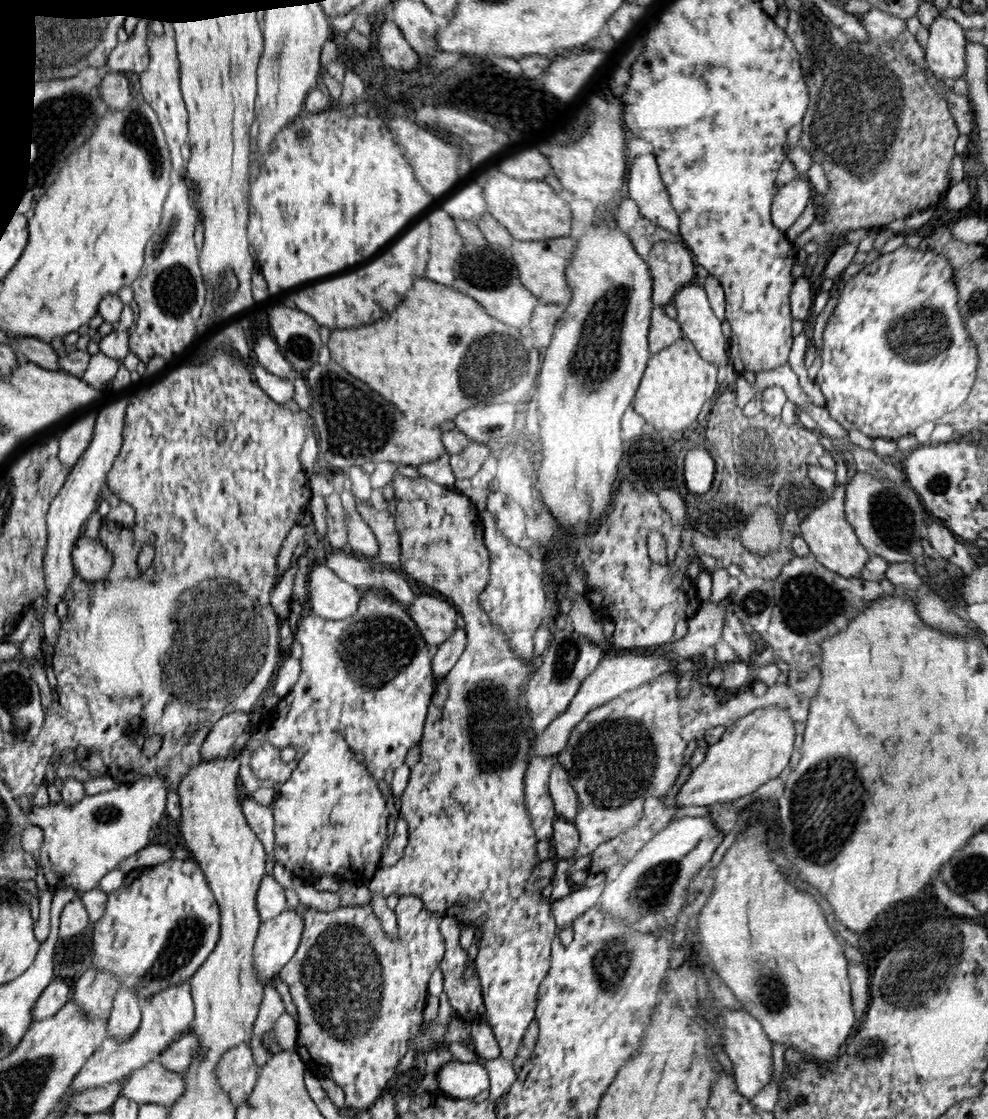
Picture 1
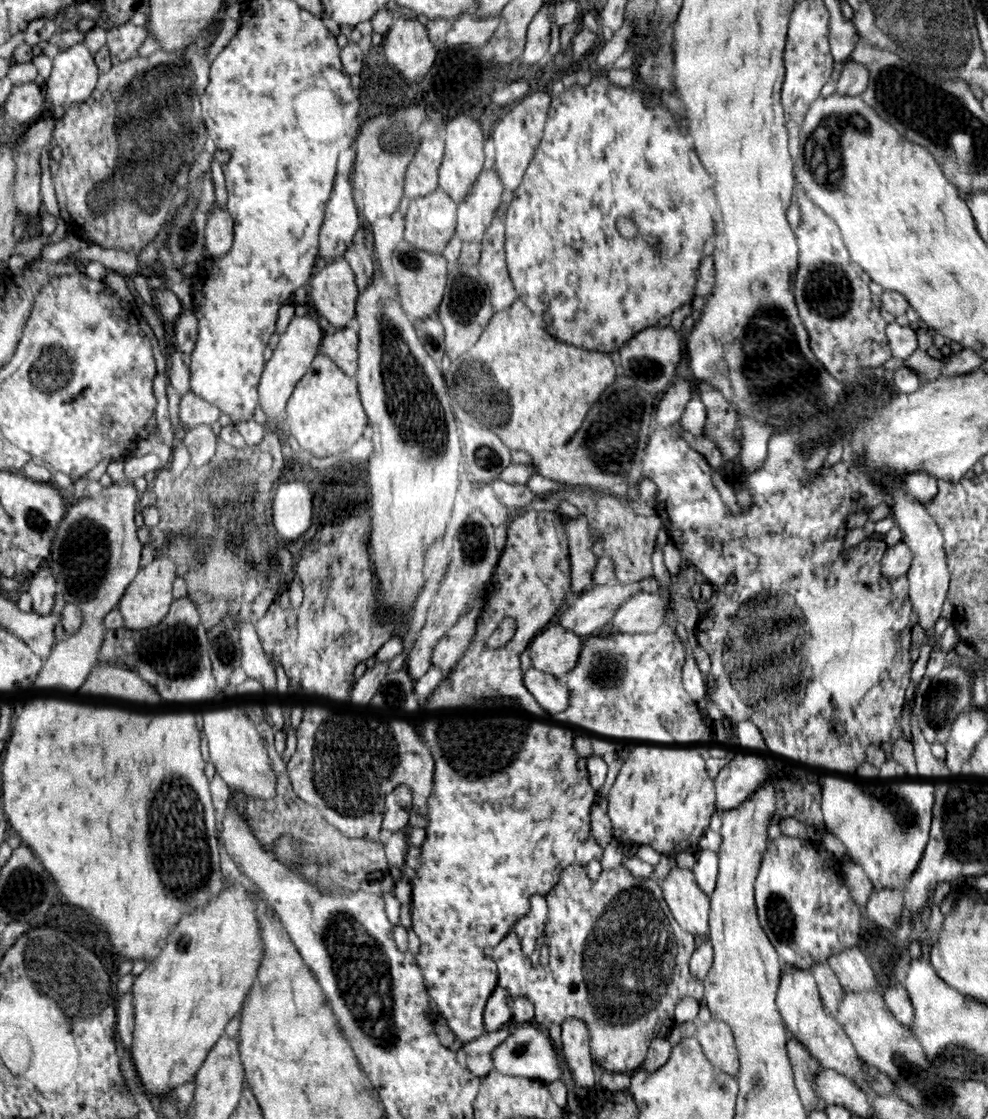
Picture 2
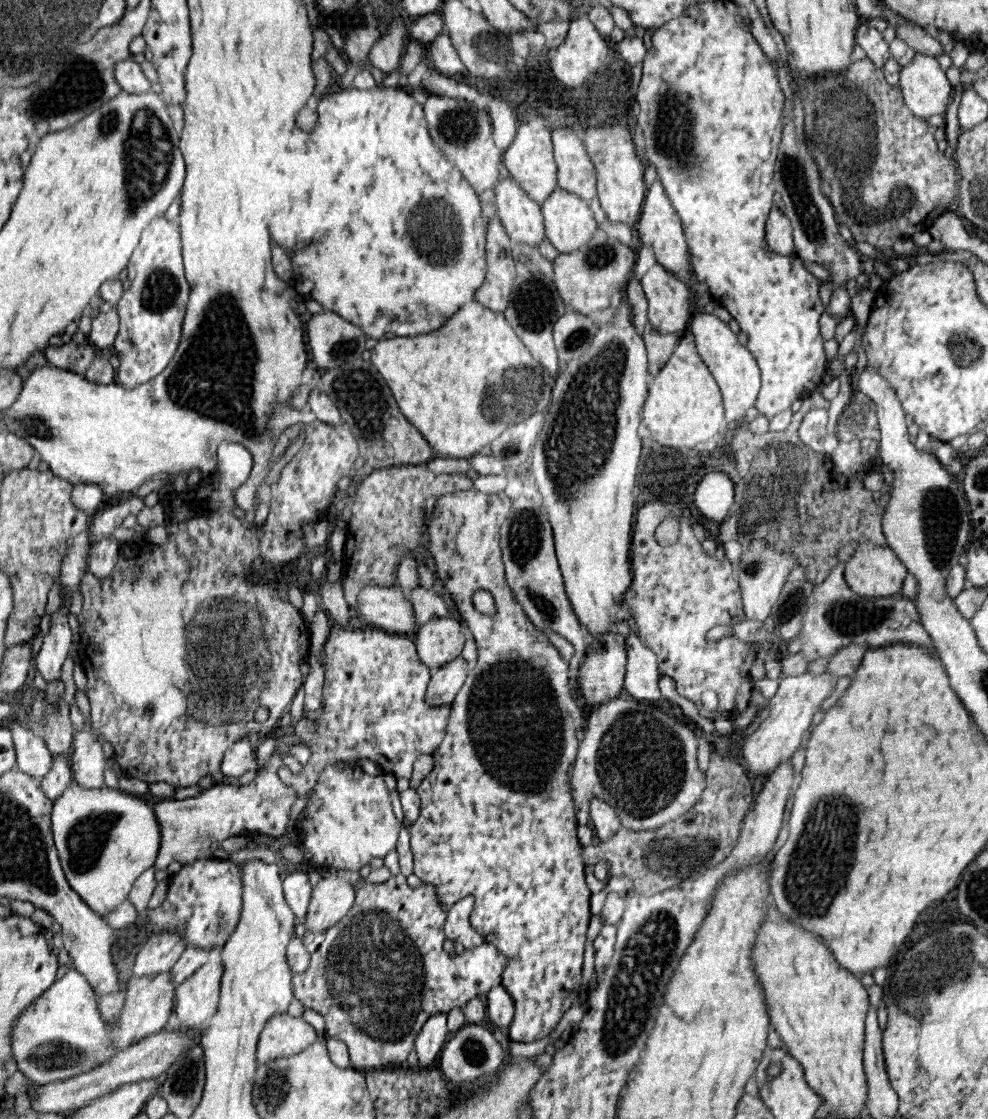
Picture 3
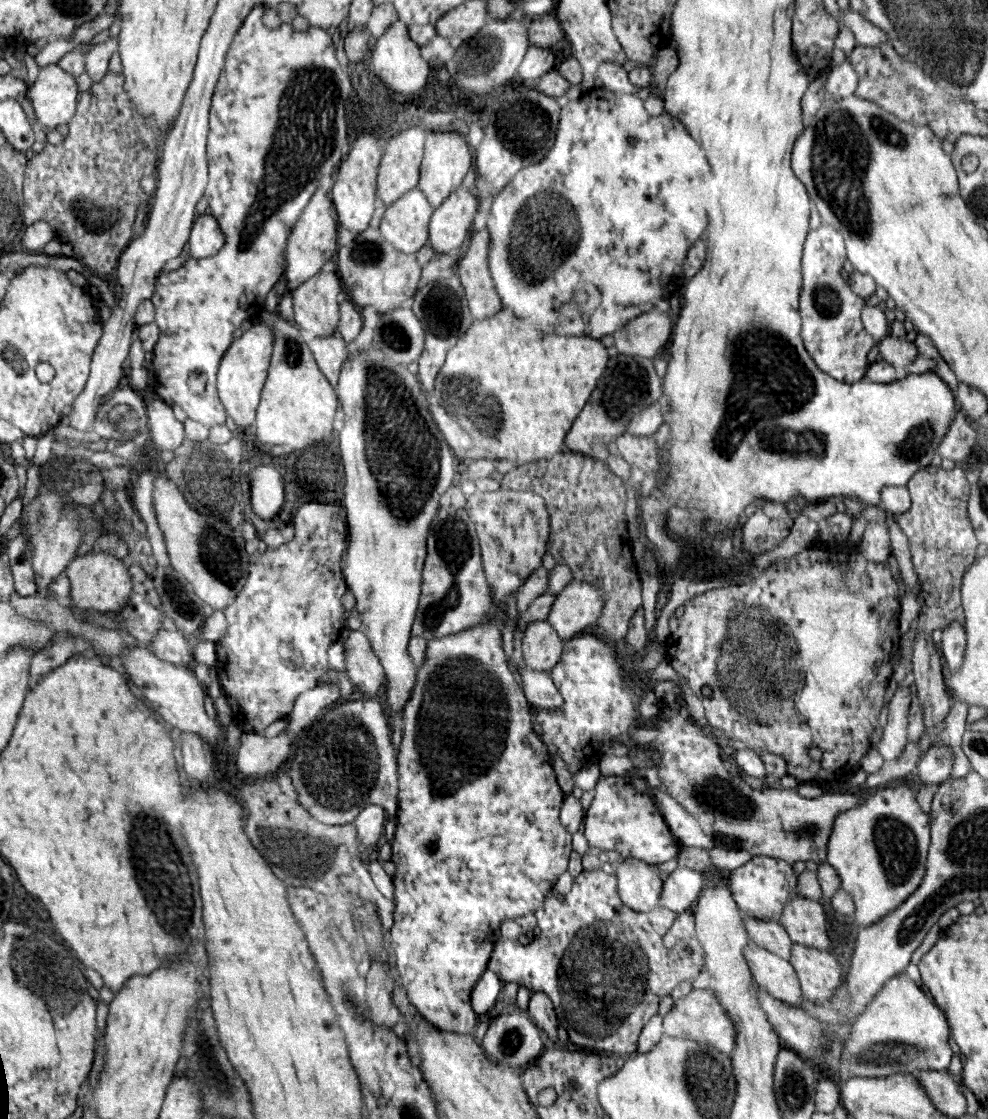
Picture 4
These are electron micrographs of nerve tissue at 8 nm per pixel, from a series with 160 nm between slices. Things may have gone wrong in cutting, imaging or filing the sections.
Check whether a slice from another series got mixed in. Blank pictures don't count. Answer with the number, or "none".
none

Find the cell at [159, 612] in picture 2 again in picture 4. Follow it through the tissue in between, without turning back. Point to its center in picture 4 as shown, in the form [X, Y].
[101, 583]

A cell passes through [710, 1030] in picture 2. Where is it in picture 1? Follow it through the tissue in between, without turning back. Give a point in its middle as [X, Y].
[236, 1075]

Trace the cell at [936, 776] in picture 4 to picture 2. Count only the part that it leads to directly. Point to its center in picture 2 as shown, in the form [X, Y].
[970, 728]

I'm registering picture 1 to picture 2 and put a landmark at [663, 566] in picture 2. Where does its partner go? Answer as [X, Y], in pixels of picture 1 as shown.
[326, 546]

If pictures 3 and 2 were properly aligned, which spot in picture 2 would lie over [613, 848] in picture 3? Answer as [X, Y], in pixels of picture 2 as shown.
[375, 845]

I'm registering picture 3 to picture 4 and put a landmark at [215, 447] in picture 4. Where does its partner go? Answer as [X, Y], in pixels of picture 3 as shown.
[772, 447]

